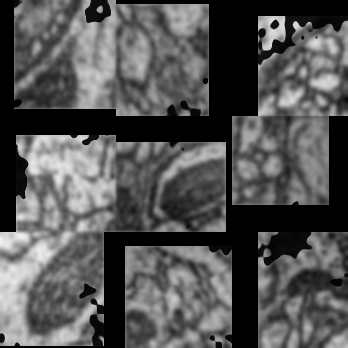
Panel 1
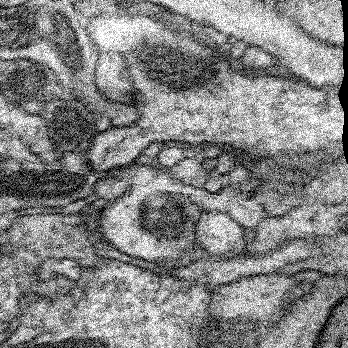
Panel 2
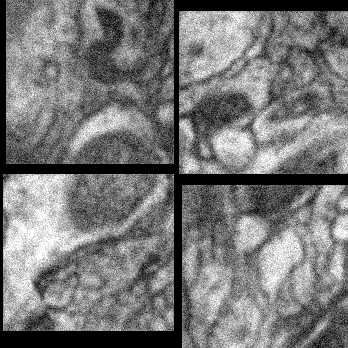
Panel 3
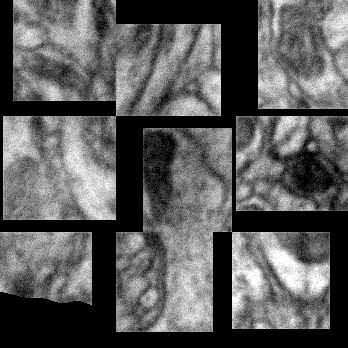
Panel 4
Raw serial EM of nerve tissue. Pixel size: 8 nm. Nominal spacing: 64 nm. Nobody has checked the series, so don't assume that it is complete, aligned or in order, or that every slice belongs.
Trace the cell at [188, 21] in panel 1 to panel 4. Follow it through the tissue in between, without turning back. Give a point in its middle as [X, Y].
[216, 85]

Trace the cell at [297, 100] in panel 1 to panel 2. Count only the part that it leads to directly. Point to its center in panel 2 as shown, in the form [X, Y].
[257, 57]

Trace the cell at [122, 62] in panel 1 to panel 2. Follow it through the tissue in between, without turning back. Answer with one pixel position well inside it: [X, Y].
[256, 297]

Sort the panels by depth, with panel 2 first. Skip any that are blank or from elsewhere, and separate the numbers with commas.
2, 4, 3, 1

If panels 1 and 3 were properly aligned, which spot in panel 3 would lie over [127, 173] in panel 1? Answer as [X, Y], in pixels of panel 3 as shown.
[31, 135]

